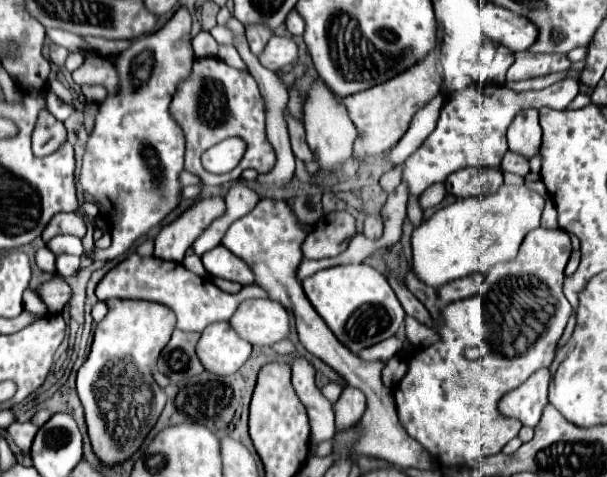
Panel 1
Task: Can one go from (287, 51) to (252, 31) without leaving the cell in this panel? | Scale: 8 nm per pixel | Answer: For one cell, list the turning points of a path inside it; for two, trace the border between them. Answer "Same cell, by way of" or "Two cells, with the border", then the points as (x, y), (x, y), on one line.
Two cells, with the border (258, 56), (264, 50), (270, 37), (275, 35), (276, 32)

